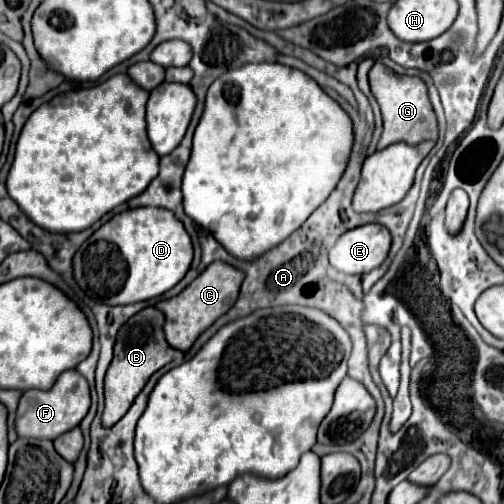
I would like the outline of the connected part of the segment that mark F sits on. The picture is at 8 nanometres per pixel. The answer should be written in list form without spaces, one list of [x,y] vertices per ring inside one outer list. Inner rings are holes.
[[[65,370],[51,390],[25,390],[15,418],[15,432],[19,438],[49,438],[55,440],[61,434],[79,426],[89,410],[89,386],[77,370]]]

